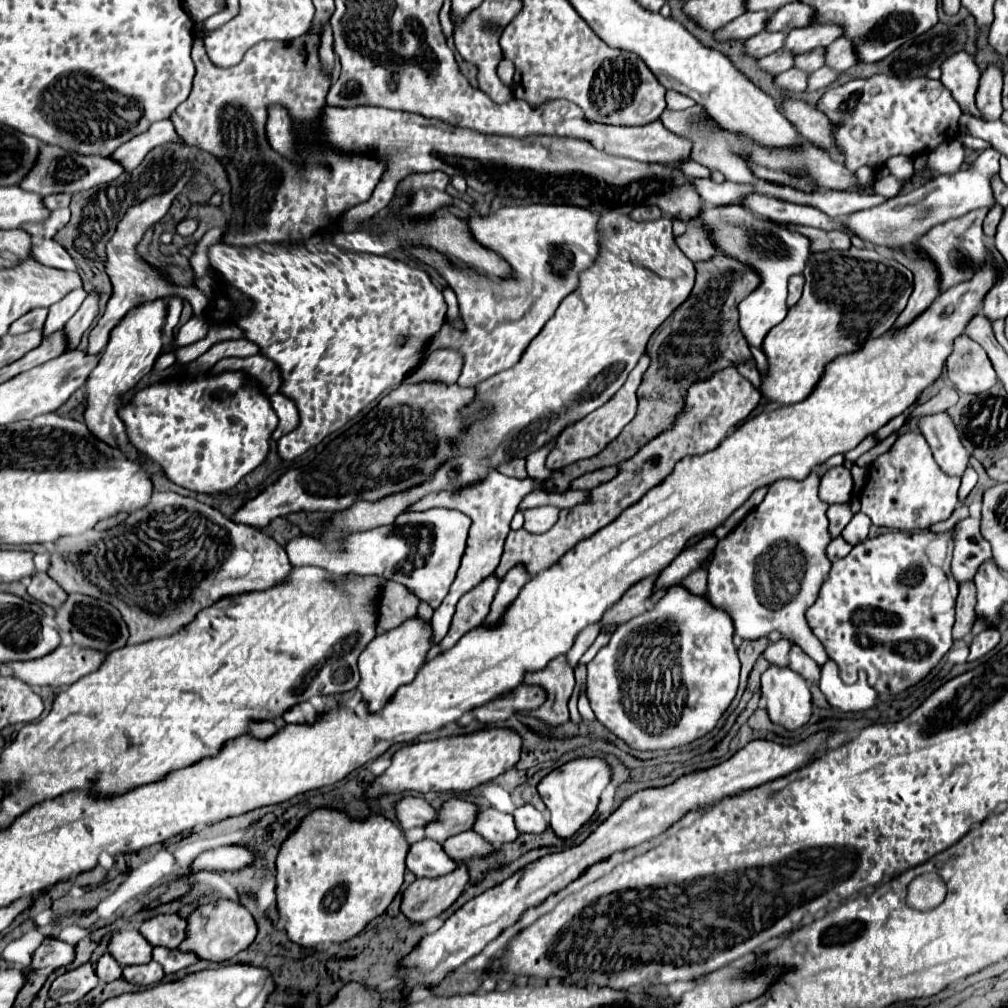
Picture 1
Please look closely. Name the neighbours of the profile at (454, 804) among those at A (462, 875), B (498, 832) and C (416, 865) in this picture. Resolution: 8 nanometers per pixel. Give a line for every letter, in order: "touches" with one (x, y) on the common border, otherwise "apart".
A: apart
B: touches (476, 817)
C: touches (434, 840)

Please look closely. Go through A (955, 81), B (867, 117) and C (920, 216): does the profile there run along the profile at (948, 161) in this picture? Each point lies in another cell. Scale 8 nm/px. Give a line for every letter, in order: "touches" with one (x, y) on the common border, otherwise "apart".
A: apart
B: touches (941, 143)
C: touches (945, 174)

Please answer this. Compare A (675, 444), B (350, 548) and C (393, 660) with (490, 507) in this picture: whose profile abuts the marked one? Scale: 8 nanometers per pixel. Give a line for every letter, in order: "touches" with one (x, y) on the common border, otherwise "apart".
A: touches (503, 551)
B: touches (465, 541)
C: touches (432, 632)

